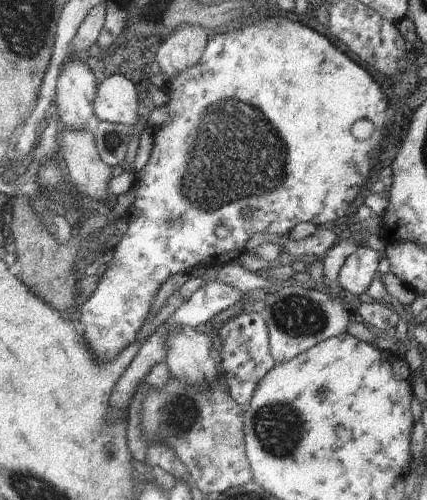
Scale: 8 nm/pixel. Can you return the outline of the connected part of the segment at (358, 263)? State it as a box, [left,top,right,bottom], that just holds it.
[339,246,378,299]

